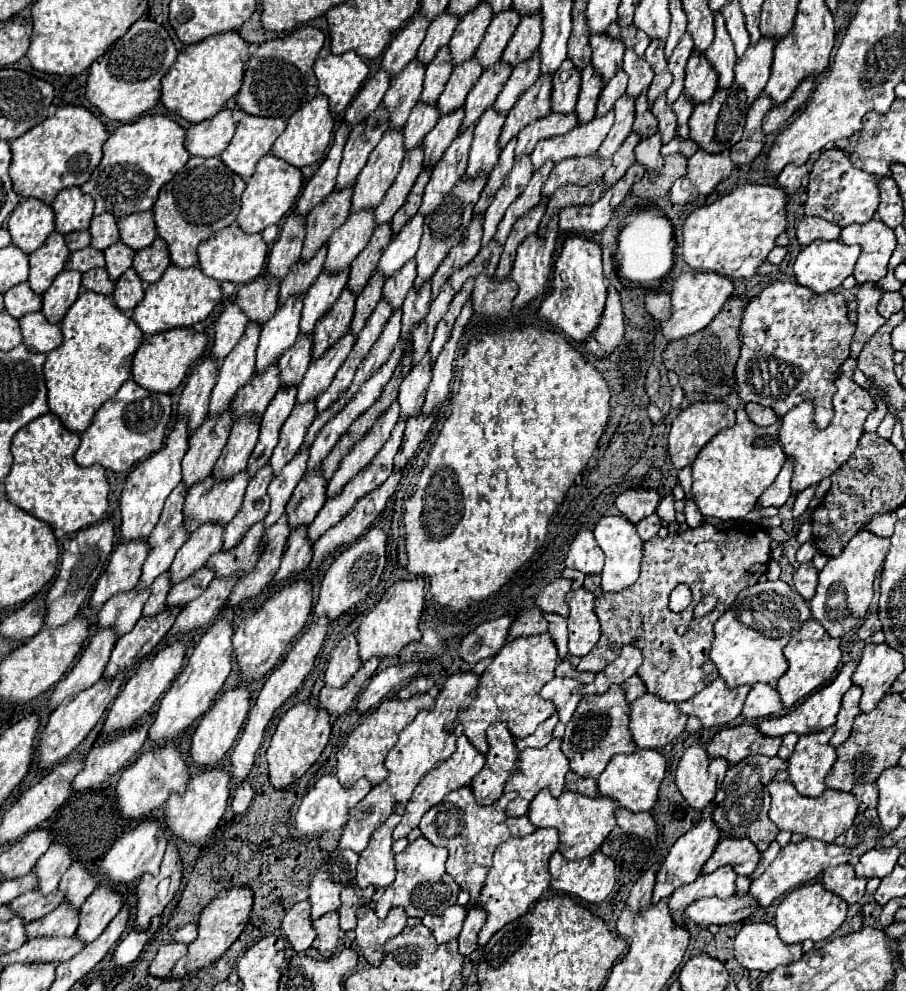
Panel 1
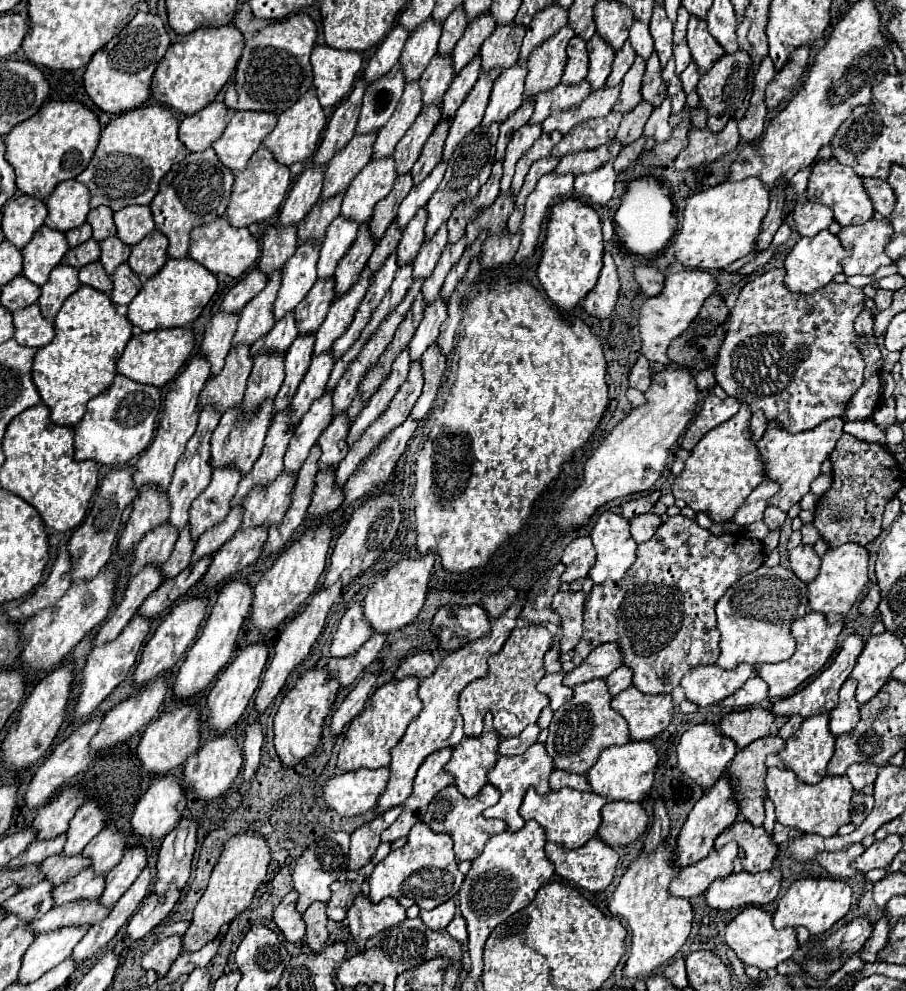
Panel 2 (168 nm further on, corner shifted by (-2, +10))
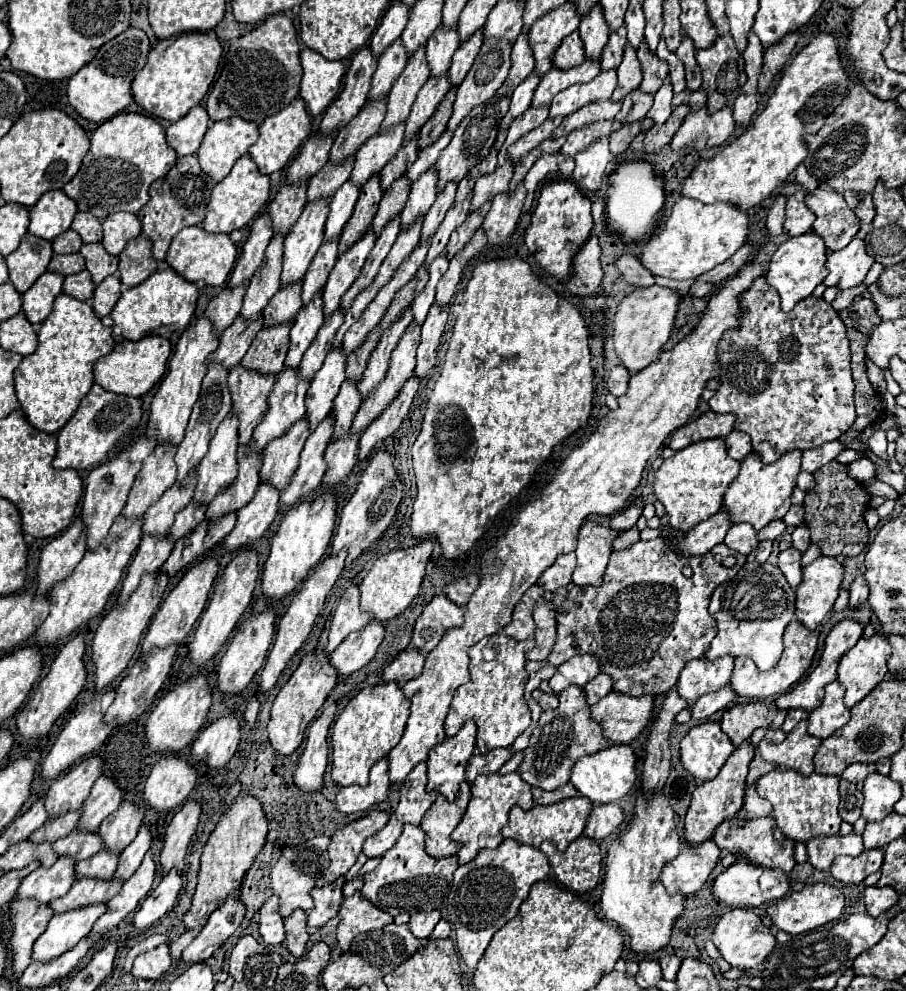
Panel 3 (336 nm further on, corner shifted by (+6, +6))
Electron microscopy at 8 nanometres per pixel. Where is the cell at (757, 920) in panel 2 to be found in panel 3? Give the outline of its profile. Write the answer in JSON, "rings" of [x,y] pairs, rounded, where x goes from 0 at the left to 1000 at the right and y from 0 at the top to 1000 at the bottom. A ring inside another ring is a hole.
{"rings":[[[808,917],[795,925],[795,929],[788,935],[786,952],[792,956],[797,966],[808,974],[817,978],[832,978],[854,960],[857,946],[852,943],[850,935],[841,931],[841,927],[830,917]]]}

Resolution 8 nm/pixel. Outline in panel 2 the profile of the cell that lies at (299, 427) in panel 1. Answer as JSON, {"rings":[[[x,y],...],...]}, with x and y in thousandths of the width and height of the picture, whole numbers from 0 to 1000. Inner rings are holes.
{"rings":[[[366,352],[364,354],[358,354],[355,358],[349,358],[344,360],[344,366],[320,407],[320,413],[322,413],[322,429],[329,429],[331,427],[331,421],[338,419],[338,415],[342,413],[344,405],[351,403],[358,393],[360,393],[360,384],[364,380],[364,374],[369,370],[369,358],[366,358]]]}

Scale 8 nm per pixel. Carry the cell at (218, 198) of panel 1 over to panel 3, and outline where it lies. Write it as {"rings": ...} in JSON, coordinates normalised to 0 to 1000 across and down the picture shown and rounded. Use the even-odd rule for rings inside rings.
{"rings":[[[216,156],[199,158],[196,164],[179,181],[168,185],[166,203],[161,205],[161,209],[157,209],[152,213],[152,221],[157,225],[157,235],[163,241],[168,241],[168,245],[170,245],[168,247],[170,261],[174,261],[174,263],[183,261],[188,243],[201,229],[223,227],[236,187],[238,187],[238,183],[221,171]]]}

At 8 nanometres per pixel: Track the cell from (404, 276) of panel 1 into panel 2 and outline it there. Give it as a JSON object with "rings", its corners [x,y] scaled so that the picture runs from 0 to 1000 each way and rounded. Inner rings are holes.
{"rings":[[[466,209],[466,213],[461,213],[457,221],[453,221],[453,225],[448,227],[448,233],[444,233],[444,241],[437,251],[439,267],[453,265],[461,257],[461,251],[468,243],[468,227],[470,227],[470,209]]]}

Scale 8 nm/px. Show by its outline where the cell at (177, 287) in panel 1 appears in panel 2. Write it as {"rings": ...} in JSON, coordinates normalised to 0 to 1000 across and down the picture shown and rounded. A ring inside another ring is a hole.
{"rings":[[[185,261],[183,267],[170,280],[161,282],[152,298],[141,308],[141,322],[157,334],[172,334],[185,330],[205,330],[221,318],[232,300],[238,296],[241,284],[227,269],[212,261]]]}

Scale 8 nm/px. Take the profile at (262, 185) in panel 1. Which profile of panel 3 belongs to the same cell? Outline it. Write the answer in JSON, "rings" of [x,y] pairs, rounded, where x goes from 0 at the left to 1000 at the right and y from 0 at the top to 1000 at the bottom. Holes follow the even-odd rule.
{"rings":[[[269,156],[260,162],[254,177],[234,191],[232,209],[227,213],[223,229],[234,235],[256,235],[258,231],[267,231],[278,221],[283,221],[296,203],[298,203],[298,179],[289,177],[283,164],[274,156]]]}

